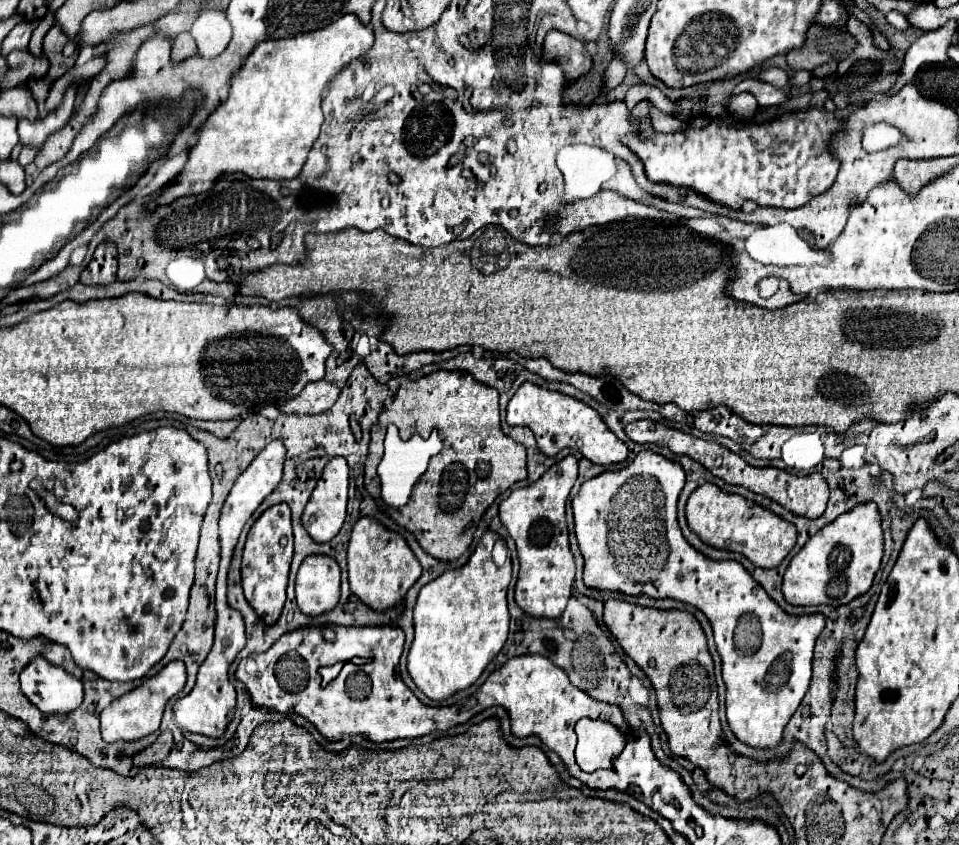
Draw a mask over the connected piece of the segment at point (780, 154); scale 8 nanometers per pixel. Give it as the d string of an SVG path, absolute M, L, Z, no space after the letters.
M807 110L807 112L797 112L797 114L787 114L787 116L781 116L781 118L775 118L771 122L765 122L765 124L759 124L759 126L747 126L747 128L741 128L741 130L735 130L735 126L729 122L729 120L713 120L709 116L703 116L703 118L695 118L695 120L689 120L689 132L687 136L683 134L657 134L655 138L651 140L639 140L639 138L625 138L623 142L643 160L645 164L645 172L647 172L647 178L649 180L655 180L655 182L667 182L667 184L673 184L673 186L689 186L693 188L695 192L699 194L705 194L707 198L719 202L719 204L725 204L725 206L731 206L731 208L741 208L741 204L745 200L755 200L757 204L761 206L781 206L781 208L799 208L803 206L805 202L809 202L813 196L825 192L835 176L837 176L837 168L839 168L839 162L829 154L827 150L827 142L829 142L829 136L831 132L835 132L839 128L839 120L829 114L829 112L819 112L819 110Z

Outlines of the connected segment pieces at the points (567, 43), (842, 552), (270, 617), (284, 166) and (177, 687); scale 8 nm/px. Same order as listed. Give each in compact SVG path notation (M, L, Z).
M557 30L547 34L543 44L543 56L559 60L563 64L567 80L577 80L591 68L591 56L587 54L587 44L579 38L561 34Z
M863 502L851 508L851 512L843 512L839 520L821 528L789 562L785 576L783 576L783 596L787 602L795 606L809 606L809 604L831 604L841 606L849 604L853 598L865 594L875 578L875 572L881 566L883 558L883 528L881 528L881 514L875 502Z
M277 504L265 510L259 516L259 520L251 526L243 550L243 568L241 568L245 598L265 624L275 624L277 618L281 616L285 604L285 588L291 556L293 556L291 510L287 504Z
M355 14L337 22L287 38L271 38L253 48L239 74L231 80L229 98L207 118L199 140L189 152L189 162L159 204L169 204L187 194L207 192L223 172L243 172L251 178L283 180L301 172L309 148L323 124L321 100L327 84L345 64L361 60L369 52L375 32Z
M181 660L169 662L159 674L151 676L141 686L133 688L131 692L119 696L113 700L103 712L101 712L101 734L105 742L135 742L145 738L147 734L155 732L161 724L161 716L165 710L165 704L183 690L185 686L185 664Z

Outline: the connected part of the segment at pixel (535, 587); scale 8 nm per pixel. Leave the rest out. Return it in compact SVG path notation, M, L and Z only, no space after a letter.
M565 456L561 462L553 464L537 482L513 490L511 496L499 504L499 518L509 536L515 540L521 564L515 584L515 602L529 616L557 618L571 598L575 562L569 550L565 504L575 480L577 460L573 456Z

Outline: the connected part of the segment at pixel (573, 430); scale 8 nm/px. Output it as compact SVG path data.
M525 382L509 400L507 422L511 426L531 428L539 450L547 456L555 456L563 448L573 448L579 450L593 464L603 464L603 466L623 462L629 456L627 446L607 428L607 424L603 424L603 418L593 408L567 394L545 390L531 382Z

